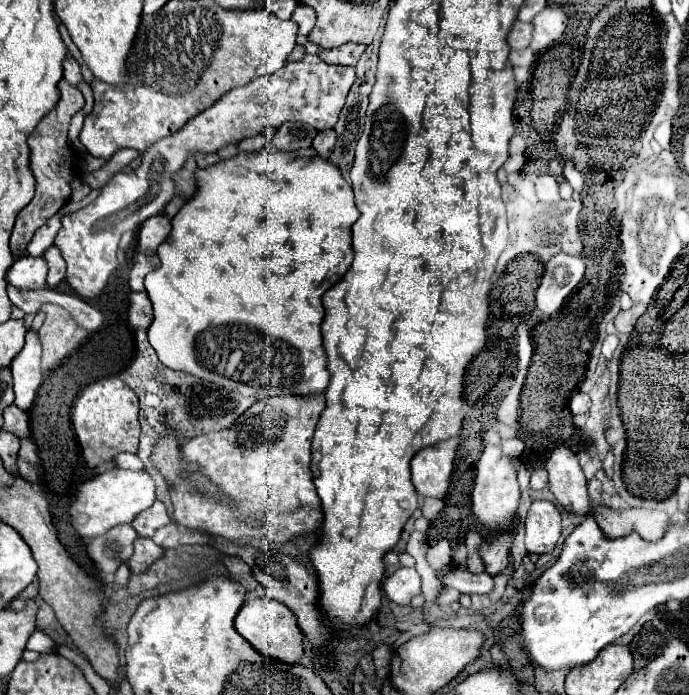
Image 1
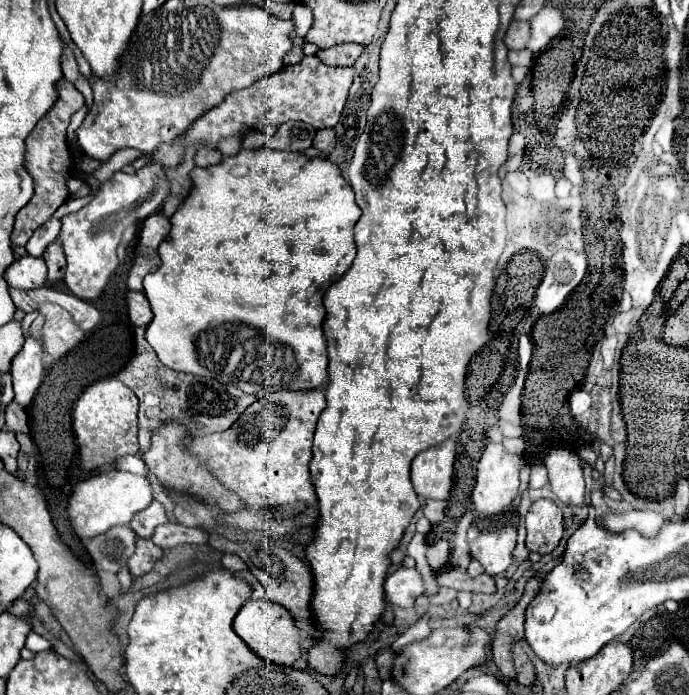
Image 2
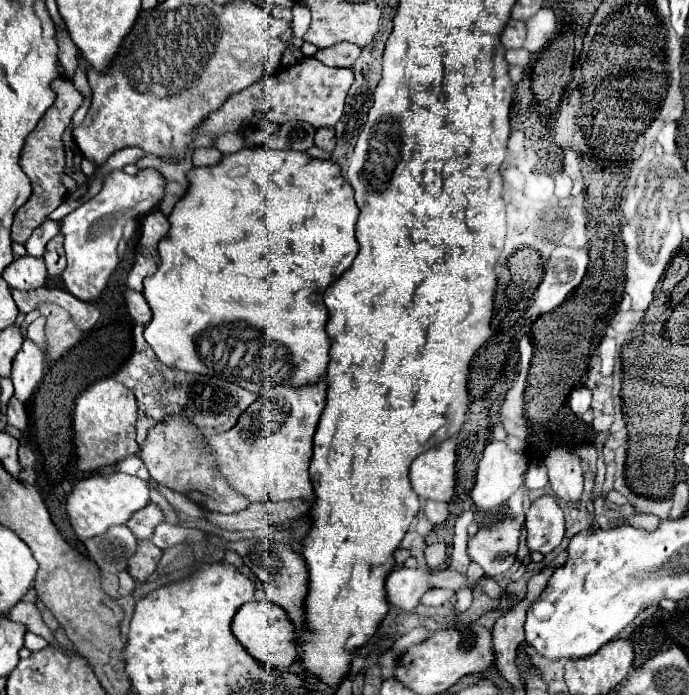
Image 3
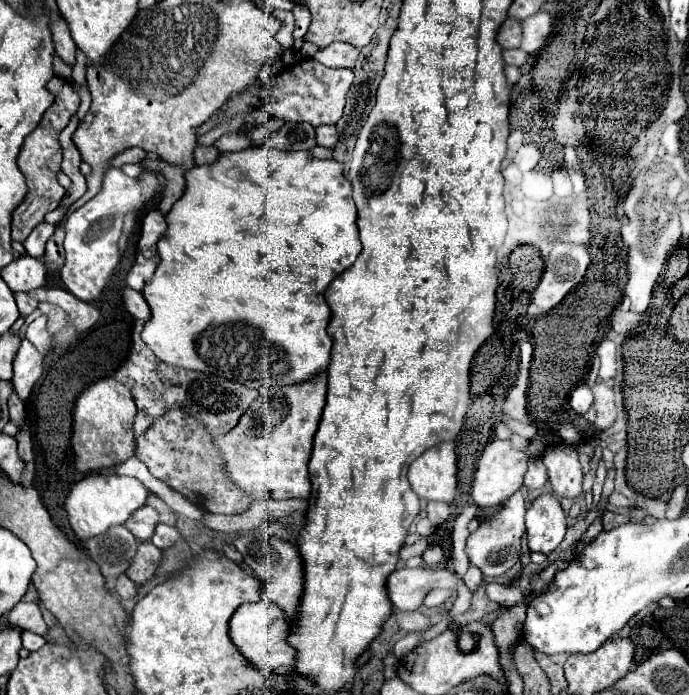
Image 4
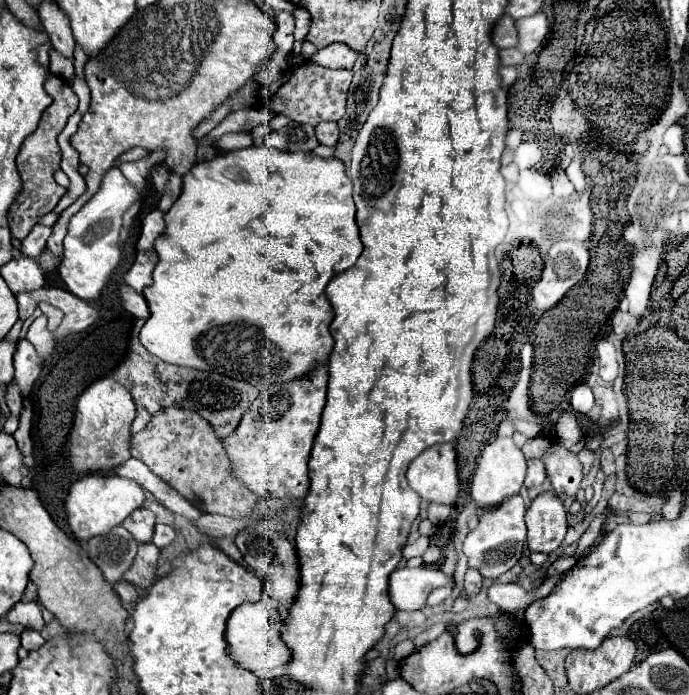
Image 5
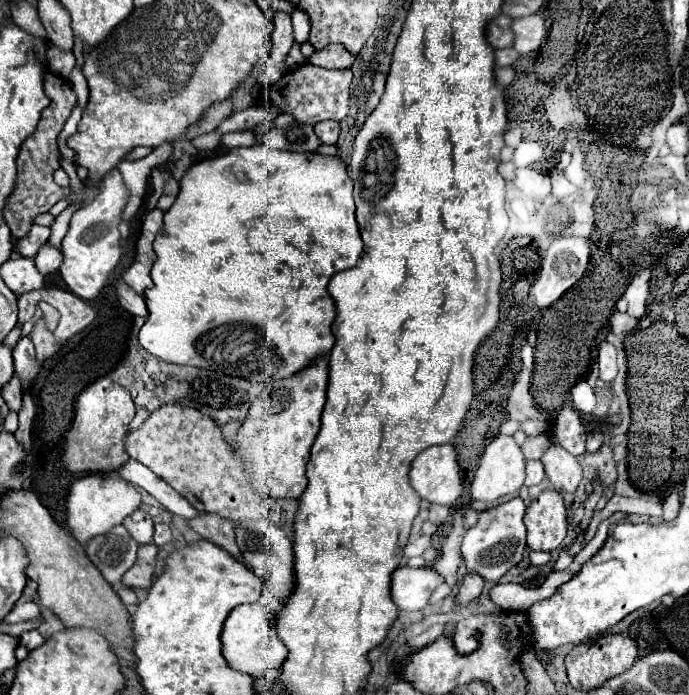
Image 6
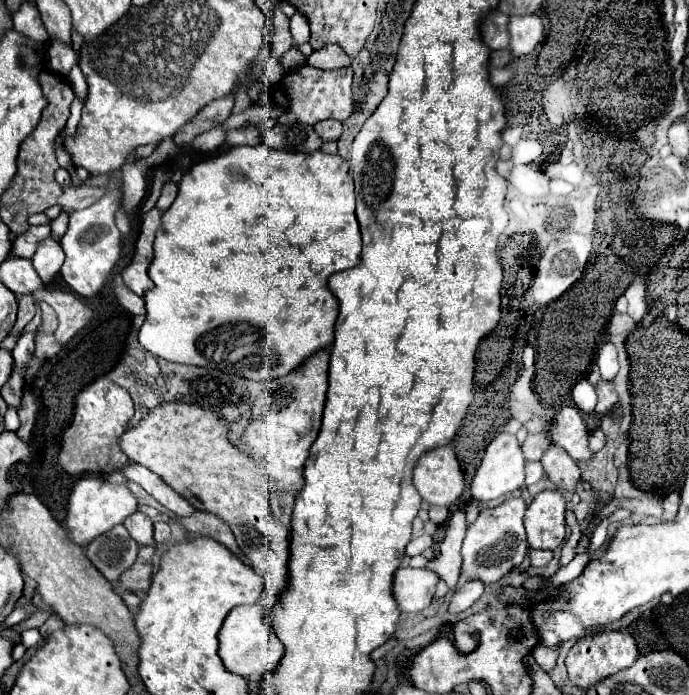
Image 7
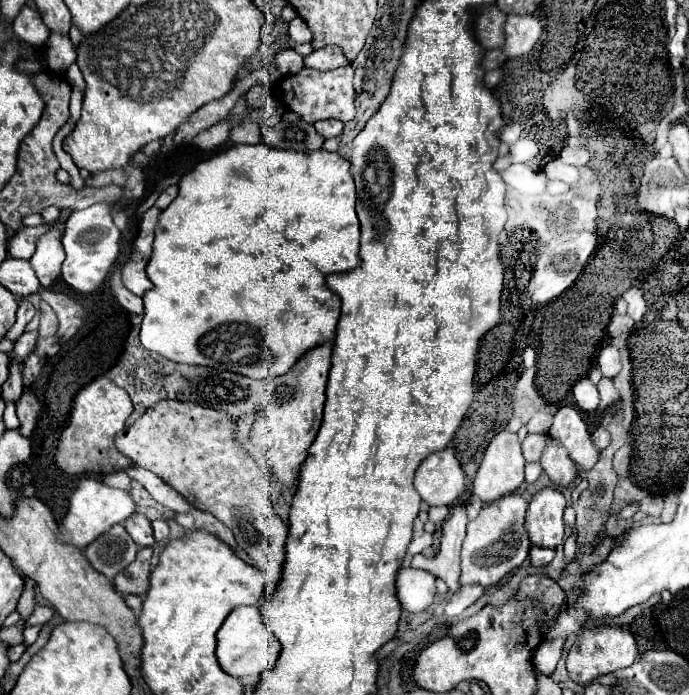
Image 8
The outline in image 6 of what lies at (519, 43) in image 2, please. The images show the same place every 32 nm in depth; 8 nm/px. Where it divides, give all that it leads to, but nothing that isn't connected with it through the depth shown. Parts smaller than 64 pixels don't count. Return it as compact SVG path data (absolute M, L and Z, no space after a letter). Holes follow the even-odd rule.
M498 14L496 18L490 20L490 24L486 26L486 34L488 34L488 42L494 48L510 48L512 46L512 30L510 30L512 18Z

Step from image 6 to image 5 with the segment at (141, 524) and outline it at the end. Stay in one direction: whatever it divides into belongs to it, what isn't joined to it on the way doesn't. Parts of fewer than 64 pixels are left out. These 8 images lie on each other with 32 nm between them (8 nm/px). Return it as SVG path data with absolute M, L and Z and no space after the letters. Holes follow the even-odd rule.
M138 508L136 512L132 512L132 516L128 516L128 520L122 522L122 526L138 542L152 542L154 524L156 524L156 516L150 510L146 510L146 508Z

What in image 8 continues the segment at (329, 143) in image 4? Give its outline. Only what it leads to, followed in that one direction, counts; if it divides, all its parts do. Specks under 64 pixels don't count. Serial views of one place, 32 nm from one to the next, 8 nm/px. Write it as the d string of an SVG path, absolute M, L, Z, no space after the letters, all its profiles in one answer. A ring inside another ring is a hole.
M318 120L318 122L314 122L314 128L320 132L320 136L334 138L334 136L342 134L344 124L340 120Z

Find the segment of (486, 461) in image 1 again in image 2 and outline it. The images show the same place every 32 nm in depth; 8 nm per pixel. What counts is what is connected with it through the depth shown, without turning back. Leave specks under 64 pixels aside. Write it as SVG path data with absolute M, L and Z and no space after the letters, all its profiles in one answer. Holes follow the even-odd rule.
M488 444L484 448L484 454L478 462L478 474L476 484L472 490L472 502L476 506L476 512L484 518L504 514L512 508L512 498L518 492L520 486L520 468L524 466L524 458L520 454L510 454L502 444Z

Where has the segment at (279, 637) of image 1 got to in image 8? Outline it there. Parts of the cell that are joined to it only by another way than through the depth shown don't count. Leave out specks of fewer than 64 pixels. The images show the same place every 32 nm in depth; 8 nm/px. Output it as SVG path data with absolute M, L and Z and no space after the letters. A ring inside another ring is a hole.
M240 606L230 612L216 634L216 658L224 672L236 678L244 676L260 676L276 664L276 656L280 656L280 642L264 628L264 620L260 616L260 606Z

